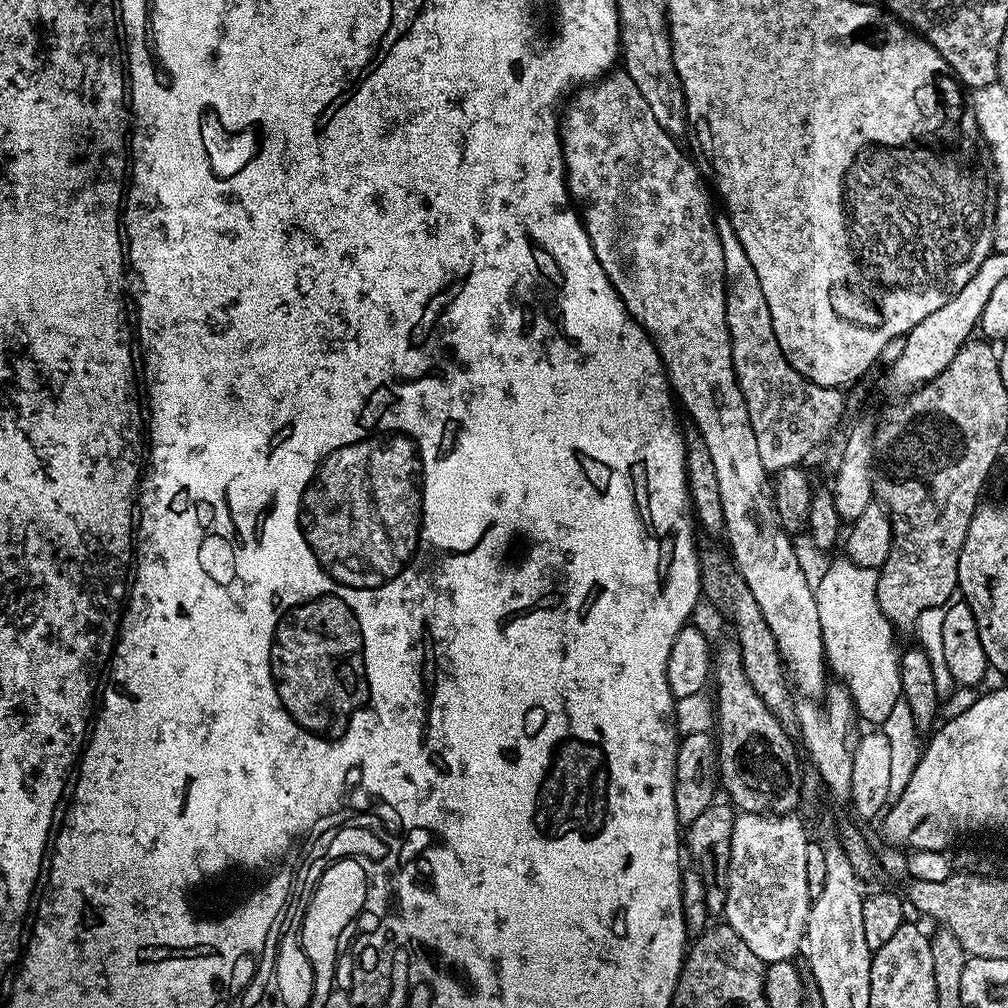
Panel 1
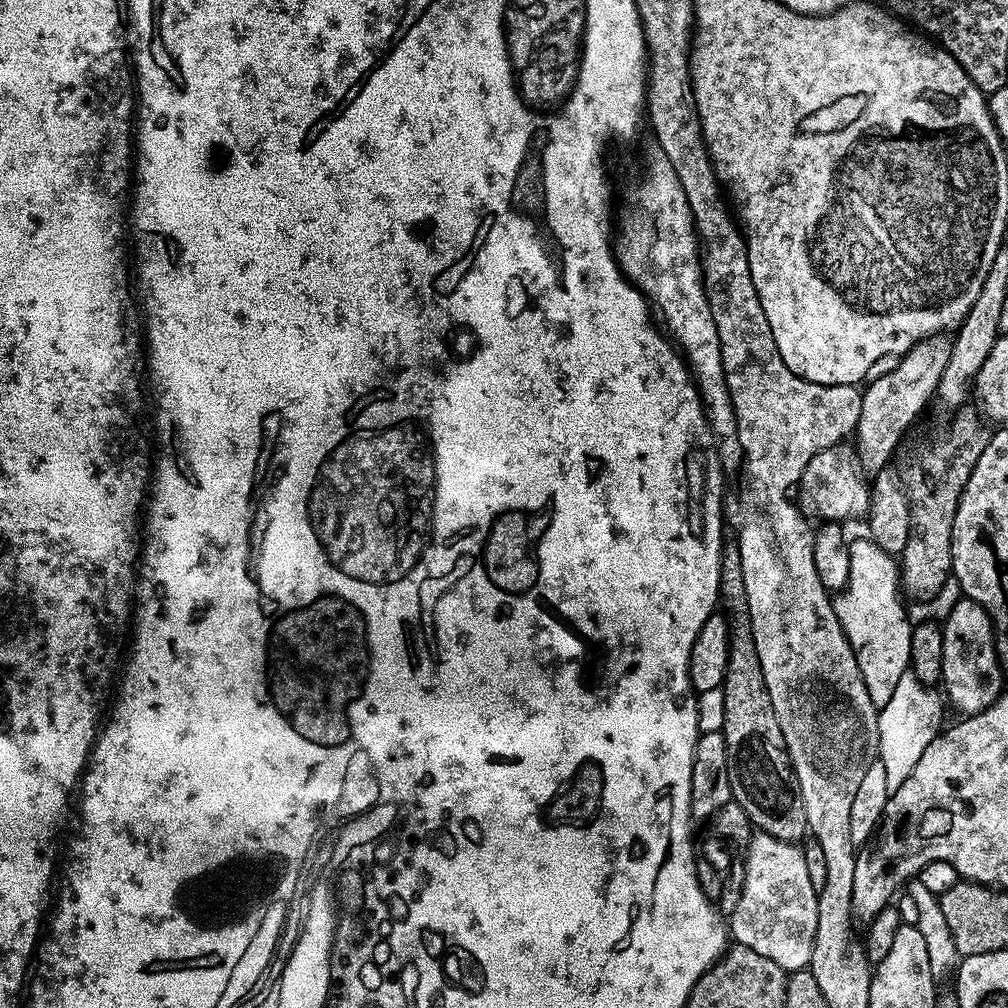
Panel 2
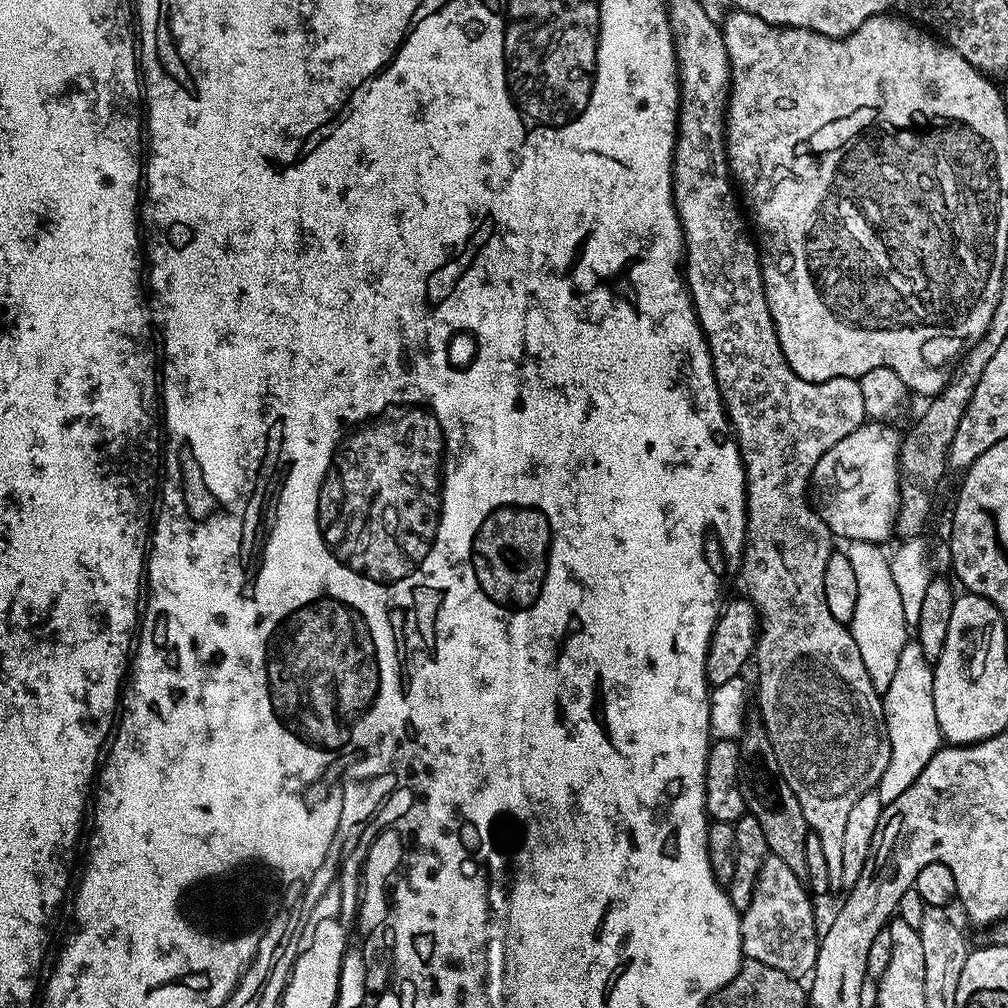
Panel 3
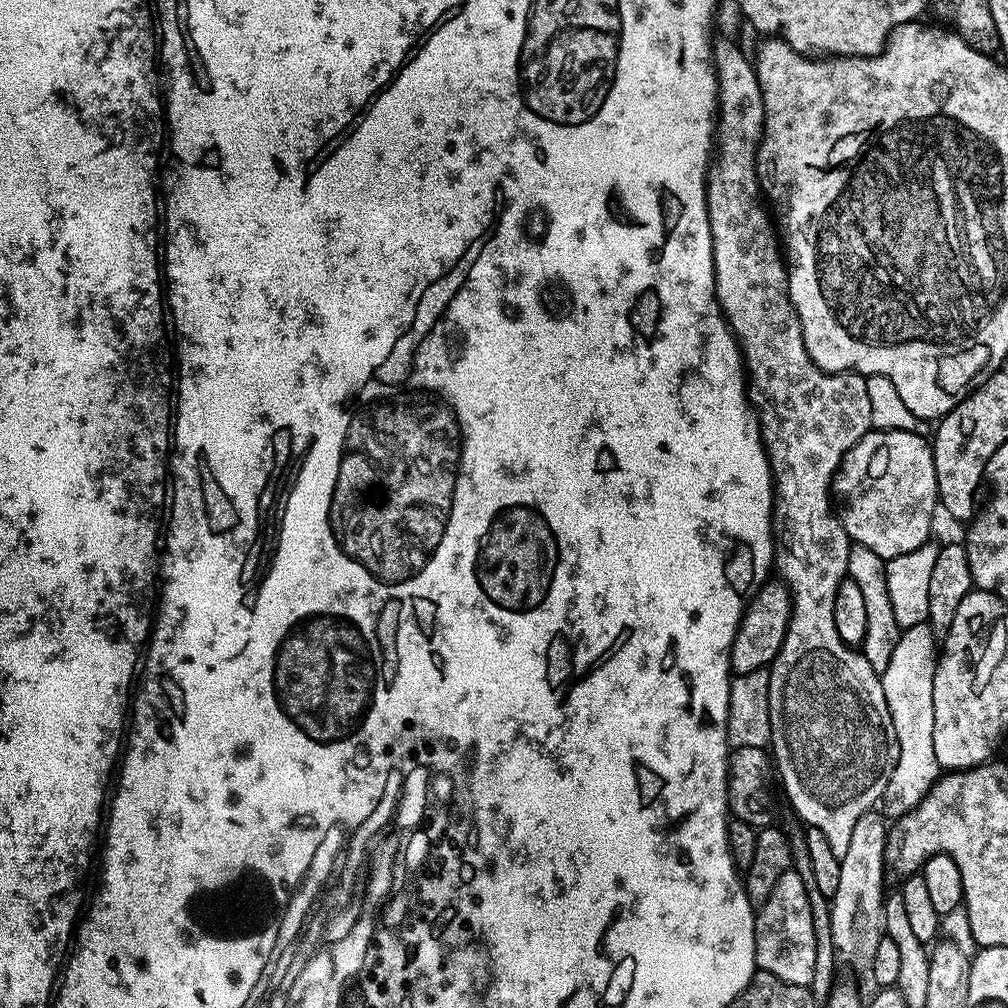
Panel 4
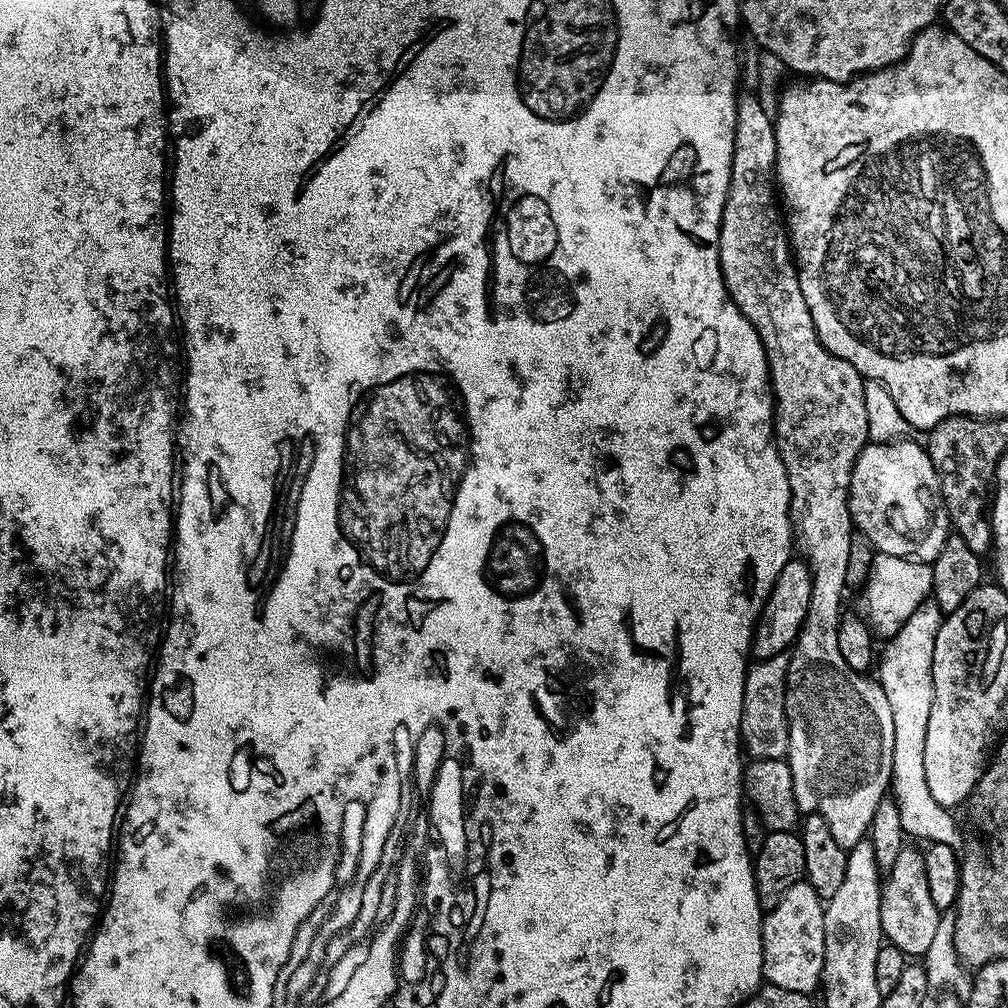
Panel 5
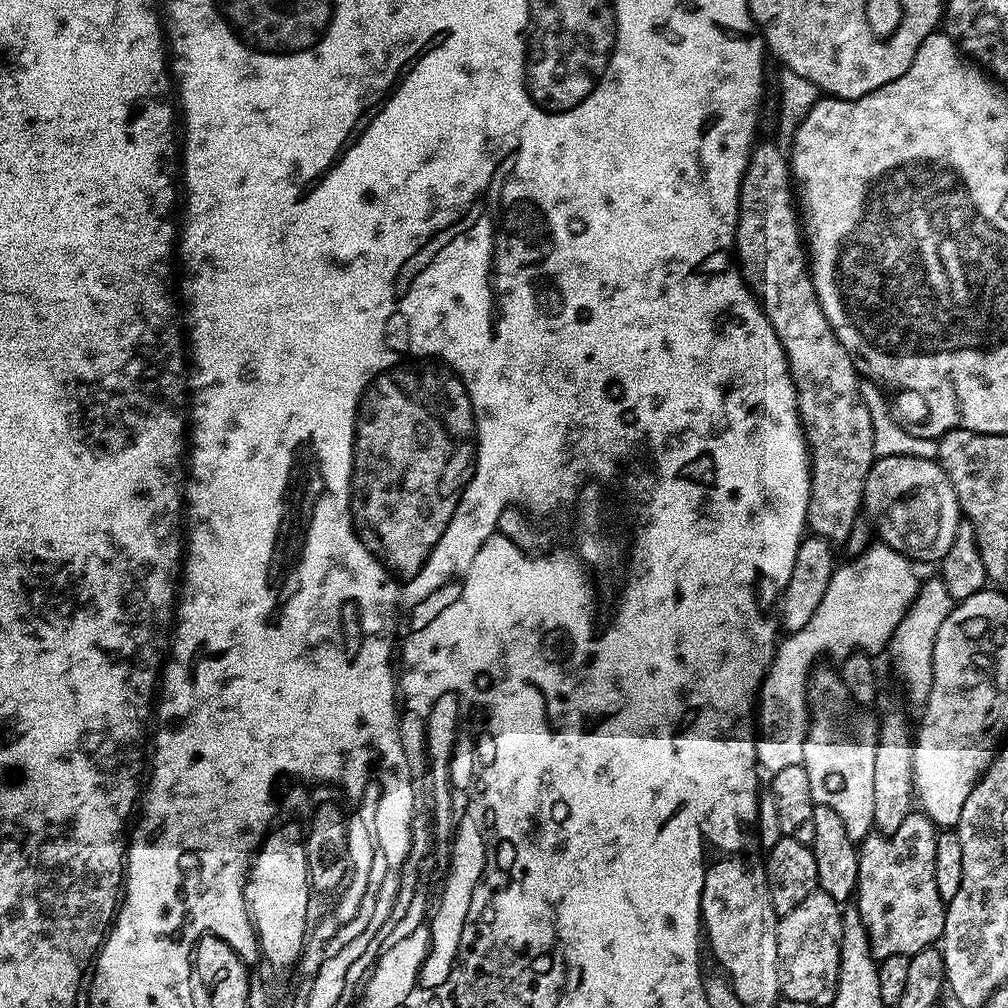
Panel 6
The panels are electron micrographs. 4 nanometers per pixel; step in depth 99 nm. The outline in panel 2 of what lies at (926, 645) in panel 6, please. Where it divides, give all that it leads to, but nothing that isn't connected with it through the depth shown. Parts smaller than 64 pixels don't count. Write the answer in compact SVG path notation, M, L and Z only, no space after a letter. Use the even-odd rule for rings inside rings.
M909 670L902 674L890 702L878 710L878 762L882 770L886 770L889 793L896 792L898 786L910 778L914 766L918 766L918 758L922 758L922 750L926 750L926 746L930 746L930 742L934 742L934 738L942 731L940 719L944 716L946 704L941 693L936 691L935 687L919 684Z

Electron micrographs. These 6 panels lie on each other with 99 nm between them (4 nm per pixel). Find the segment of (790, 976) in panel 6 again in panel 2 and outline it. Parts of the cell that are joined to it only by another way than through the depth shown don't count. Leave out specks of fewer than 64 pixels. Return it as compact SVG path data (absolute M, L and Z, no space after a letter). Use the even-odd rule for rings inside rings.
M757 831L748 843L744 856L744 884L739 885L738 906L730 913L730 936L733 941L758 954L778 962L785 973L807 969L812 962L814 934L818 930L818 893L806 870L803 847L790 840L779 840L770 834Z

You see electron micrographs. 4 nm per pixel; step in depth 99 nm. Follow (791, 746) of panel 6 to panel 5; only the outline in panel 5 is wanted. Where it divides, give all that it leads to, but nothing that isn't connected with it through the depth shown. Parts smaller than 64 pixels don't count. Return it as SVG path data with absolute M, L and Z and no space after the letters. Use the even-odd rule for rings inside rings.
M873 555L872 565L868 568L868 578L862 585L864 591L863 619L877 637L887 638L898 634L906 626L906 618L922 606L924 600L932 595L932 566L923 560L907 556ZM787 655L756 660L748 669L742 694L740 739L743 751L751 759L783 760L788 755L788 719L784 705L784 683L787 673Z

